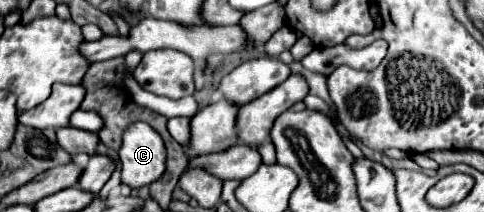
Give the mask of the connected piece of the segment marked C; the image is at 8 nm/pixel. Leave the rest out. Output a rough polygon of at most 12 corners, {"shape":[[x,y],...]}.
{"shape":[[131,123],[117,153],[133,189],[165,171],[163,139]]}

